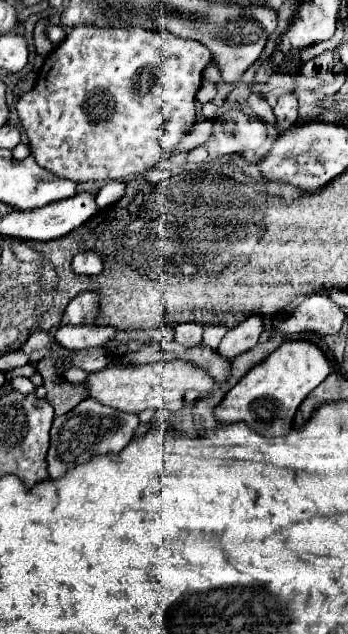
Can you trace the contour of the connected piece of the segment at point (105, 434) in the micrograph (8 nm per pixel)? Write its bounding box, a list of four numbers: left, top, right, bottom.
[47,398,139,478]

